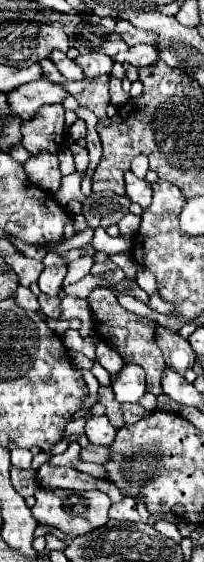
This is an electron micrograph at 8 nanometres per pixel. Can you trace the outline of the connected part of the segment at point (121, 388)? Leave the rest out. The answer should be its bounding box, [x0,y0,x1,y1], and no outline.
[111,362,145,402]

